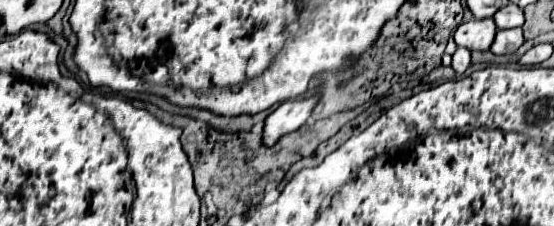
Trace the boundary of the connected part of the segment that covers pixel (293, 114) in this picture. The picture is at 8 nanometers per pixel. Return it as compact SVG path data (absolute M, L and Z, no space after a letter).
M316 93L314 97L306 97L306 99L284 101L264 121L264 145L272 145L282 135L288 135L288 133L296 131L298 127L302 127L308 121L308 117L312 115L318 101L320 101L320 93Z

